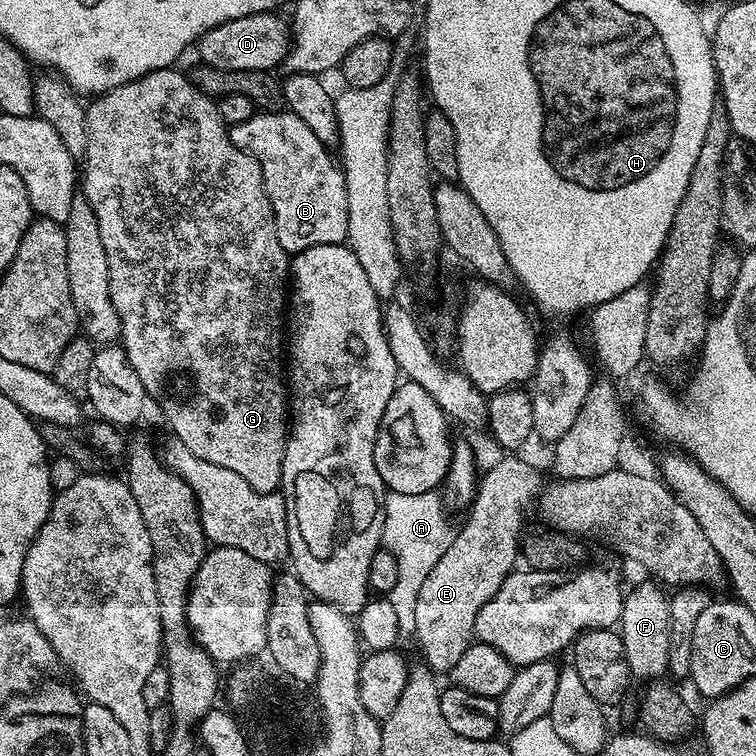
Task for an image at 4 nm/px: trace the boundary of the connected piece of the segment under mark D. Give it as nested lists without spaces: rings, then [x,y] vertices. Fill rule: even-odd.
[[[275,11],[259,12],[242,18],[234,18],[230,22],[222,22],[222,26],[214,26],[214,30],[199,37],[199,59],[218,70],[267,72],[275,69],[277,64],[288,55],[290,47],[289,25],[285,22],[283,24],[279,19],[284,21]]]

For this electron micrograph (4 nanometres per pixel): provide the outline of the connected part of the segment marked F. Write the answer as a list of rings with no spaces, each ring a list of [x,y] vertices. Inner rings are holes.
[[[655,581],[642,582],[627,591],[620,615],[618,631],[626,651],[626,662],[633,679],[647,682],[665,677],[669,664],[670,608],[669,595]],[[656,583],[656,584],[654,584]]]

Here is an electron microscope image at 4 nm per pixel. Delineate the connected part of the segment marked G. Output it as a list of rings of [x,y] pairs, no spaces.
[[[175,67],[159,68],[134,82],[126,82],[122,86],[111,88],[109,92],[95,97],[87,105],[86,130],[88,131],[88,145],[82,161],[82,194],[90,202],[90,206],[94,206],[94,214],[98,218],[98,230],[102,233],[102,246],[106,246],[106,262],[110,266],[110,302],[114,302],[114,310],[118,310],[122,347],[130,358],[130,366],[134,366],[134,370],[138,370],[138,378],[142,378],[142,386],[148,393],[152,394],[155,393],[156,384],[162,383],[167,376],[172,376],[175,372],[189,372],[192,375],[192,384],[196,387],[196,404],[172,404],[164,412],[169,426],[172,427],[171,435],[180,440],[182,446],[186,446],[186,450],[190,450],[190,454],[194,454],[194,458],[198,458],[202,462],[214,462],[215,465],[234,470],[234,473],[238,474],[243,481],[248,482],[256,491],[275,492],[280,488],[284,444],[288,441],[288,429],[290,427],[289,421],[286,419],[290,412],[290,400],[286,395],[286,364],[285,361],[284,364],[280,361],[283,356],[284,359],[286,356],[286,297],[290,292],[290,256],[289,253],[285,252],[282,242],[278,242],[274,210],[270,206],[270,198],[266,194],[266,186],[262,182],[262,170],[258,166],[258,162],[249,152],[234,146],[234,142],[228,137],[229,125],[225,124],[220,117],[217,101],[213,97],[206,95],[201,88],[193,86],[191,79],[185,73],[183,76],[182,73],[176,71]]]

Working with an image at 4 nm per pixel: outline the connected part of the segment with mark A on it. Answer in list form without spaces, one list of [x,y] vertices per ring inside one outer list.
[[[389,491],[384,500],[383,534],[381,545],[394,554],[398,562],[398,579],[393,590],[386,594],[397,614],[398,642],[415,639],[415,605],[418,593],[428,578],[428,573],[440,561],[456,536],[455,525],[451,525],[443,497],[437,492],[394,492]]]

